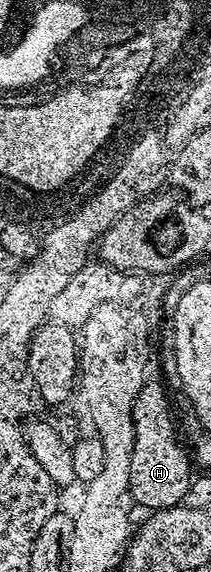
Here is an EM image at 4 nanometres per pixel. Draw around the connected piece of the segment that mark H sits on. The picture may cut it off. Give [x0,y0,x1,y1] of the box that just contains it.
[130,379,192,511]

